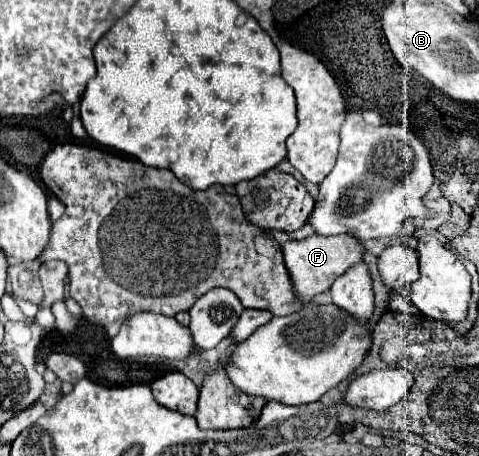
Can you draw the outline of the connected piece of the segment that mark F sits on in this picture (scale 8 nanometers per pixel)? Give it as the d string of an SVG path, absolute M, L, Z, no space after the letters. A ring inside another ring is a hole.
M343 233L343 235L311 235L301 241L287 241L283 245L283 255L285 255L285 265L289 269L289 275L293 279L293 287L299 299L311 301L315 295L327 291L337 277L341 277L347 269L353 265L361 263L363 259L363 245L359 243L357 237Z

